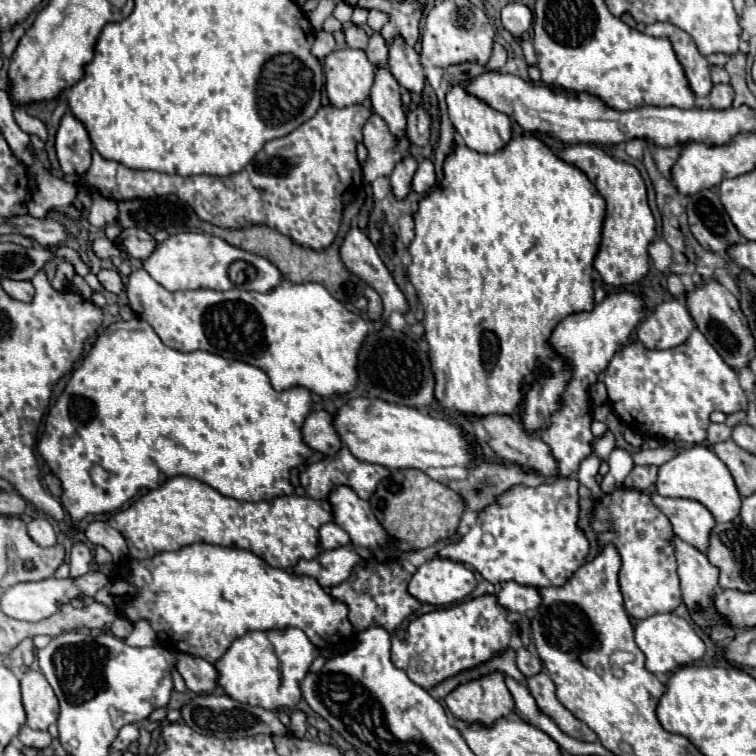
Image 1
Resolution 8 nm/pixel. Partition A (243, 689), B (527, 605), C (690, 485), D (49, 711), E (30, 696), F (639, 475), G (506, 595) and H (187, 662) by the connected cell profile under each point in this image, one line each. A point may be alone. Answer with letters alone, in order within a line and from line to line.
A
B G
C
D E
F
H

